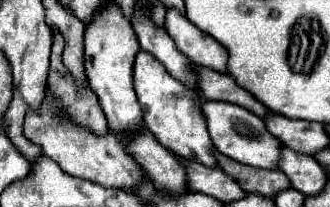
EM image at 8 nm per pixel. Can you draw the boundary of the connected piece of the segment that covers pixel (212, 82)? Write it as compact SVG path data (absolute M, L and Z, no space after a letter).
M197 67L199 71L199 89L205 93L205 99L211 101L227 101L227 103L235 103L239 107L245 107L247 111L257 113L257 117L265 119L265 115L269 113L269 109L257 101L253 95L249 95L249 91L245 91L243 87L239 87L231 75L225 73L217 73L205 67Z

